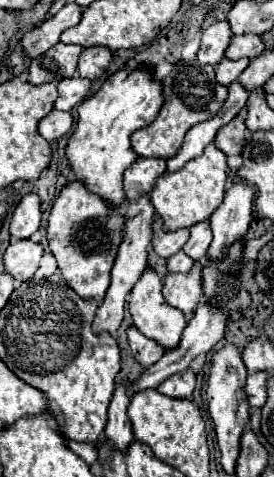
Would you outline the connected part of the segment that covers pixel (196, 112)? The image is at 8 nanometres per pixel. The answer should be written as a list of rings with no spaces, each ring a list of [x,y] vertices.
[[[178,62],[170,72],[170,76],[162,80],[162,84],[166,100],[162,110],[158,112],[158,118],[150,126],[140,128],[130,136],[134,152],[142,158],[164,158],[164,160],[172,158],[180,150],[184,134],[192,126],[212,118],[222,108],[222,102],[226,102],[228,94],[228,88],[216,82],[214,68],[202,66],[198,62]]]

